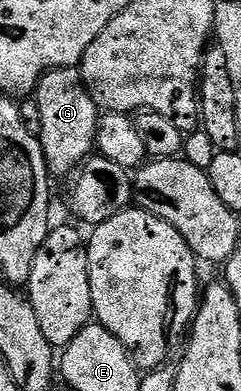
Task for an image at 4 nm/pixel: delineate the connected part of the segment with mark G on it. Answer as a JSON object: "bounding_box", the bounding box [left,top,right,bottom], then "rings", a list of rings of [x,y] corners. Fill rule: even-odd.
{"bounding_box":[35,68,99,177],"rings":[[[80,68],[50,69],[37,85],[35,100],[41,120],[39,140],[50,174],[65,177],[80,170],[94,152],[99,120],[99,110],[81,78]]]}

